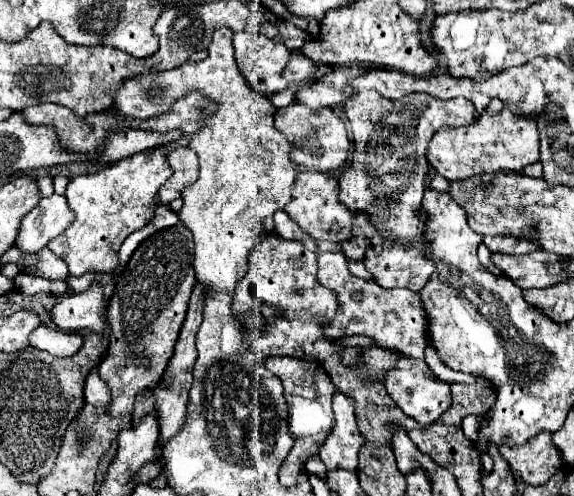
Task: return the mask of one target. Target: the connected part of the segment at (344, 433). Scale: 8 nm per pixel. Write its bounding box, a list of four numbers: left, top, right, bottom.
[320,391,364,471]

